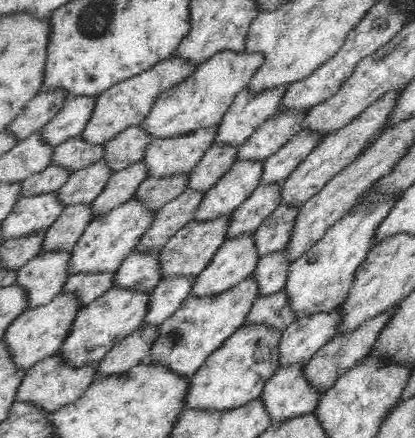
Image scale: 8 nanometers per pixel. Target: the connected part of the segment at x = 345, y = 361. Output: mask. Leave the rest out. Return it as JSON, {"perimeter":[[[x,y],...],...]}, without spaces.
{"perimeter":[[[399,303],[390,306],[385,312],[370,318],[357,327],[353,333],[346,335],[335,335],[327,344],[323,345],[306,362],[307,383],[315,385],[319,391],[325,392],[343,373],[346,373],[358,360],[367,357],[373,344],[377,342],[381,330],[387,326],[387,322],[393,318],[393,314],[399,310]]]}

